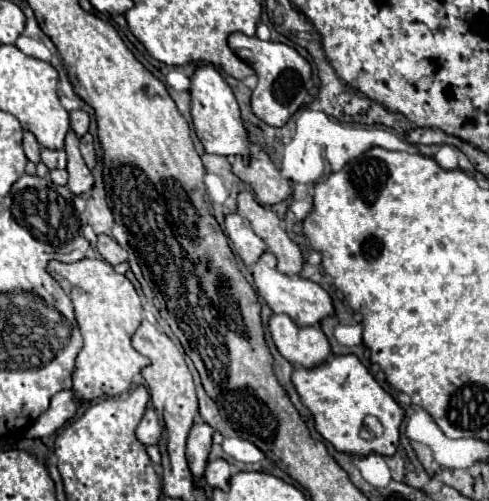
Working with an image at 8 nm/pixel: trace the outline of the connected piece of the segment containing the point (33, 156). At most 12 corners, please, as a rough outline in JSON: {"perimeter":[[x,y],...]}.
{"perimeter":[[24,132],[24,152],[34,164],[40,162],[40,144],[32,132]]}

